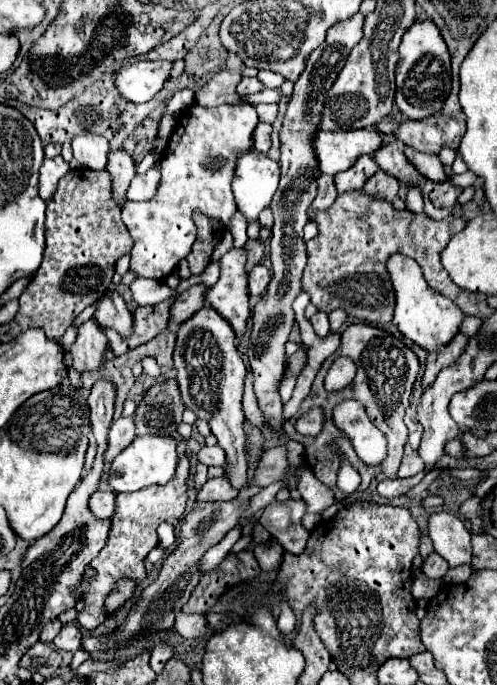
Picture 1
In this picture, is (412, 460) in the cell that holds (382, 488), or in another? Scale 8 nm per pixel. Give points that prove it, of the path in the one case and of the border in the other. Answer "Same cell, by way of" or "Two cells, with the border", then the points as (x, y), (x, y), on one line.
Two cells, with the border (395, 477), (413, 477), (426, 469)

